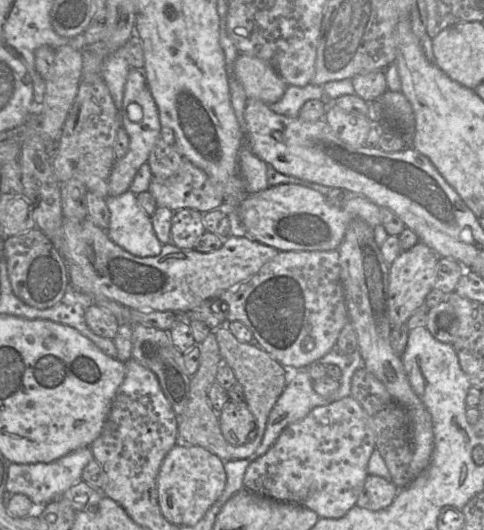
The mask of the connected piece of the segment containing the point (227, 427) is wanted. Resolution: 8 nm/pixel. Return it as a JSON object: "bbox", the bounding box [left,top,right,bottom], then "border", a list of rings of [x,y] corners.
{"bbox":[218,401,256,445],"border":[[[228,401],[218,418],[224,438],[232,445],[242,445],[256,436],[256,421],[245,401]]]}

